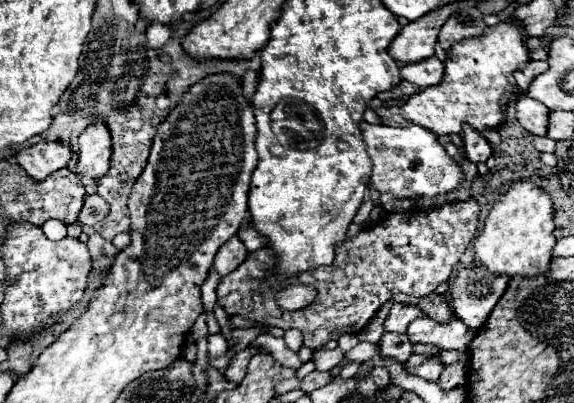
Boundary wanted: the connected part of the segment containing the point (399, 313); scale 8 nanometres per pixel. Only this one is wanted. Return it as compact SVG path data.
M392 304L386 320L384 320L384 332L406 332L408 324L418 318L424 316L424 312L416 306L410 304Z

